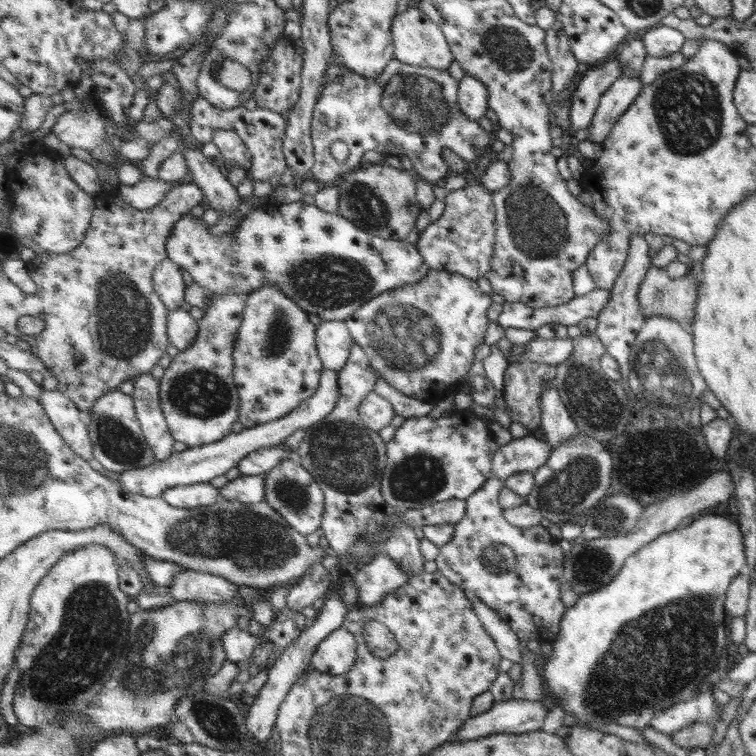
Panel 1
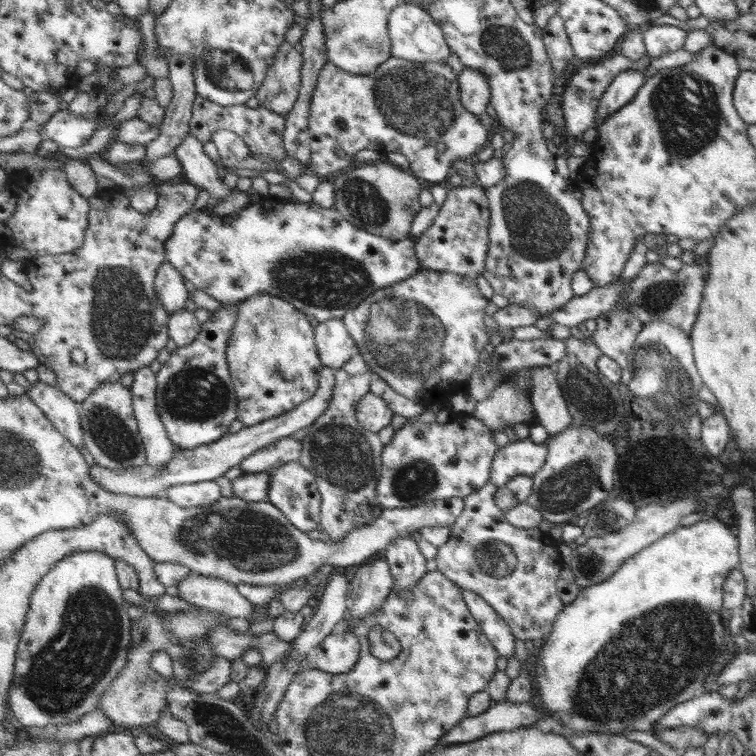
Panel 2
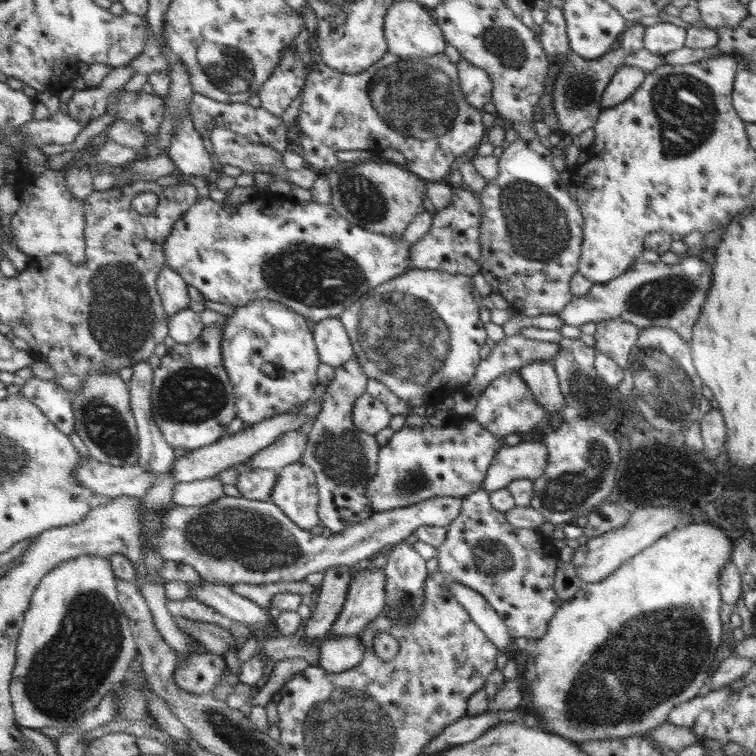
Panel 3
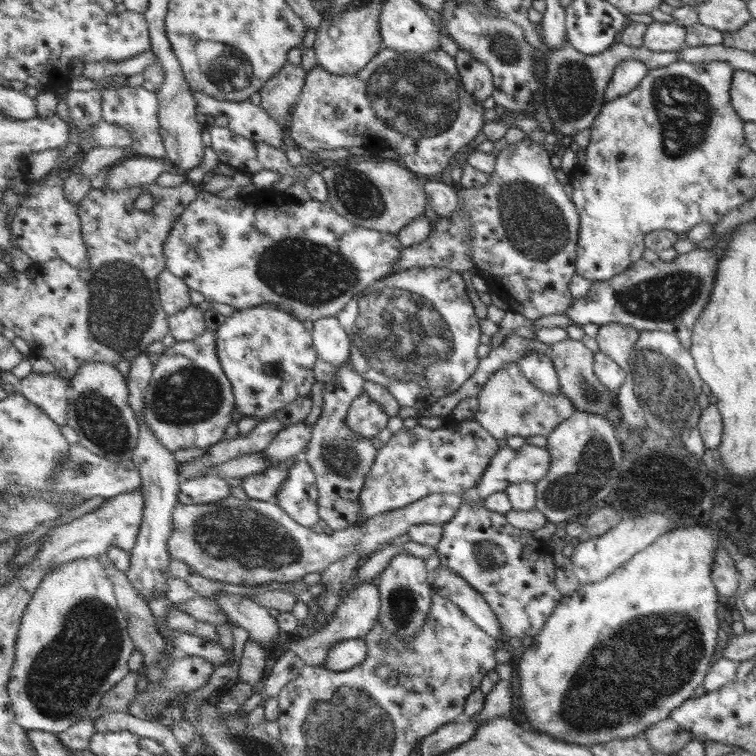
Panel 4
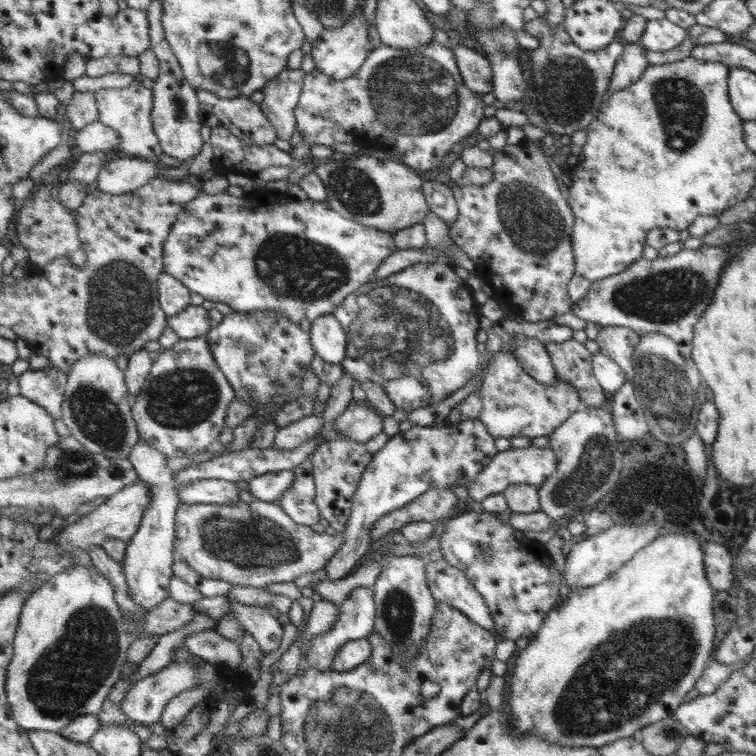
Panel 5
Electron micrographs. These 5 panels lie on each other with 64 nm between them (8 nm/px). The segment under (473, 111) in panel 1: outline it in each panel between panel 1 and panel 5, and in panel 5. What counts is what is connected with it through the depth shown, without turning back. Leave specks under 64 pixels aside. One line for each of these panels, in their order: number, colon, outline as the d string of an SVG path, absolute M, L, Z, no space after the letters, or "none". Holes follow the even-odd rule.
2: M465 66L459 72L459 80L463 88L461 100L465 102L465 106L475 114L485 112L485 106L491 102L491 86L487 76L471 66Z
3: M463 56L459 58L459 76L461 76L461 86L465 90L465 96L475 108L481 108L485 102L491 100L491 78L485 70L477 68L475 64L467 62Z
4: M461 48L455 54L455 58L457 58L457 66L461 70L461 80L463 80L465 88L479 102L483 102L487 96L491 96L493 94L491 90L495 90L493 88L495 84L491 84L491 70L489 70L489 66L481 64L473 54L469 54L469 52L461 50Z
5: M457 46L455 48L457 64L461 68L461 74L467 82L467 86L479 94L491 92L491 70L489 62L477 54L477 50L467 48L467 46Z

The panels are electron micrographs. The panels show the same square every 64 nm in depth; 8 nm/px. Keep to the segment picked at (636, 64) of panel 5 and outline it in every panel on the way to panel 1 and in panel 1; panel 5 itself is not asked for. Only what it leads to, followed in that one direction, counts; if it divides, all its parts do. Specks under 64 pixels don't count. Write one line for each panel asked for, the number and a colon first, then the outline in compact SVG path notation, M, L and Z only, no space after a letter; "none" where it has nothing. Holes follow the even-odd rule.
1: M621 74L609 86L609 90L605 90L605 94L601 94L599 106L597 106L591 126L589 126L587 140L593 144L603 142L607 138L613 122L617 122L617 118L621 118L621 114L633 104L633 100L637 98L641 88L643 88L643 82L639 80L639 76Z
2: M621 70L605 88L601 100L599 100L599 108L597 108L597 118L605 118L609 114L613 114L615 110L619 110L621 106L629 104L633 100L633 96L637 94L637 90L645 84L645 76L639 70Z
3: M625 64L621 66L613 78L609 80L605 92L603 92L603 98L601 98L601 108L605 106L615 106L619 102L623 102L625 98L629 98L637 86L641 86L641 82L645 80L645 70L637 68L637 66L631 66L631 64Z
4: M627 58L621 60L619 66L613 70L611 80L607 82L607 90L605 90L605 102L619 98L623 94L627 94L629 90L633 90L647 74L647 66L635 58Z

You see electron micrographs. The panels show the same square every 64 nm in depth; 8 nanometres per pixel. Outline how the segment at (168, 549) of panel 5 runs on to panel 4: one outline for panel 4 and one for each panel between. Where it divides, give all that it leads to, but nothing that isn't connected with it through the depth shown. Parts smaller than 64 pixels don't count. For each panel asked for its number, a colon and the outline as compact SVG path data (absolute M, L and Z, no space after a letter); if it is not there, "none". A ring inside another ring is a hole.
4: M141 420L139 424L141 424L141 440L135 446L131 462L137 466L143 478L143 494L147 504L145 504L143 526L137 536L137 546L131 552L131 570L127 574L137 594L151 606L153 600L167 596L169 580L173 578L171 562L175 558L171 554L171 538L175 532L175 510L181 504L179 494L181 494L183 474L177 472L175 456L167 448L163 448L163 444L151 434L151 430Z

